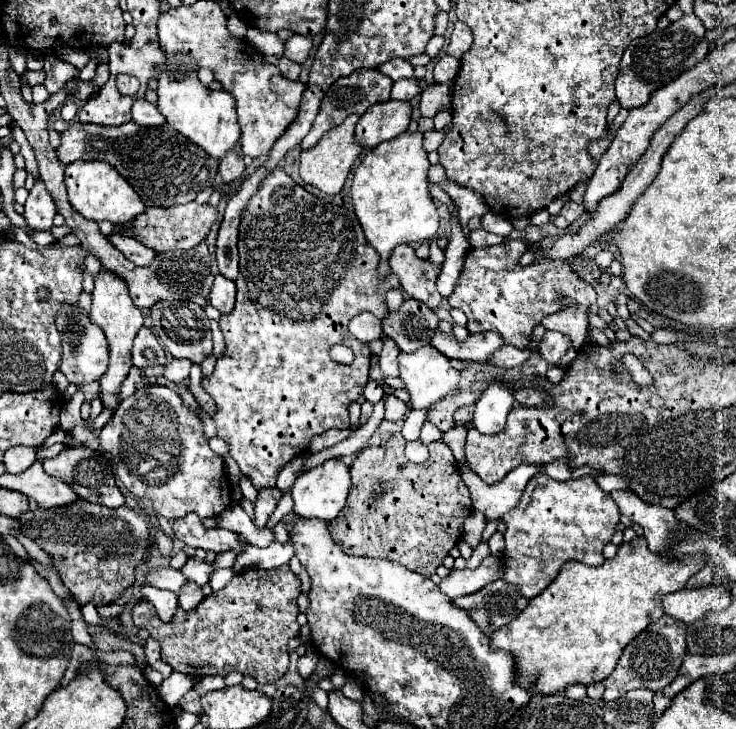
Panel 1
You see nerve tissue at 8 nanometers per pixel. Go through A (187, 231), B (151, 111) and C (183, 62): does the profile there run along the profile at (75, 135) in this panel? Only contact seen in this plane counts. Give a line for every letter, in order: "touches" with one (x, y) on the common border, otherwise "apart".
A: touches (170, 206)
B: touches (146, 125)
C: touches (192, 141)

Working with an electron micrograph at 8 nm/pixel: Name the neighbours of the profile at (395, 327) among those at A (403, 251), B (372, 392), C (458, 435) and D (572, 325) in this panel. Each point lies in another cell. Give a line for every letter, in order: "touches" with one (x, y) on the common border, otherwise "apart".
A: touches (422, 302)
B: apart
C: apart
D: apart

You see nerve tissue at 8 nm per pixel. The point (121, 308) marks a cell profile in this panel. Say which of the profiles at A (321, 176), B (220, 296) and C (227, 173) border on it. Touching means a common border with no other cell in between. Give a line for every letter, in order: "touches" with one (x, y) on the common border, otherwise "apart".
A: apart
B: apart
C: apart

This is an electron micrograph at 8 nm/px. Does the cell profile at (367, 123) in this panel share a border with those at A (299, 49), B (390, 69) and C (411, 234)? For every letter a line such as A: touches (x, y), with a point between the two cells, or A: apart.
A: apart
B: apart
C: touches (385, 141)

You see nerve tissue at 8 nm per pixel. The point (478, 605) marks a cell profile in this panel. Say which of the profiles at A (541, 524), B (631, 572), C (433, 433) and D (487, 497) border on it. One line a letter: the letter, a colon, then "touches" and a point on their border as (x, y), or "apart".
A: touches (518, 588)
B: touches (510, 621)
C: apart
D: apart

